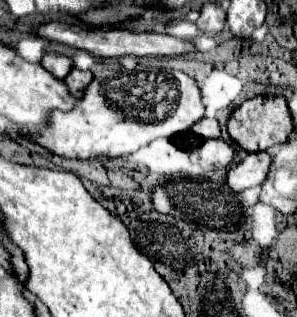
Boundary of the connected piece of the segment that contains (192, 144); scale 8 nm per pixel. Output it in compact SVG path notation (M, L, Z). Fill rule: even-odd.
M192 132L182 133L176 136L173 142L176 143L176 141L177 143L179 141L178 146L180 149L183 149L183 150L194 149L199 145L201 145L202 143L202 139Z

